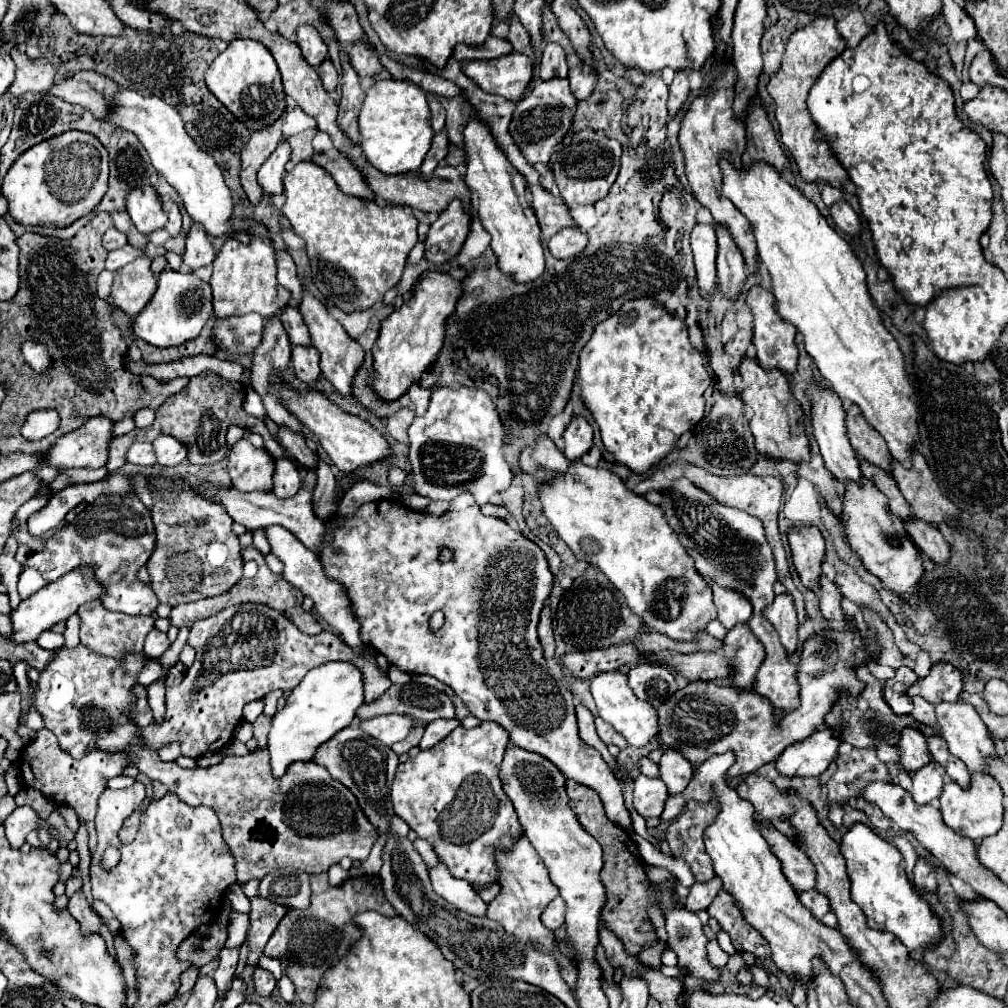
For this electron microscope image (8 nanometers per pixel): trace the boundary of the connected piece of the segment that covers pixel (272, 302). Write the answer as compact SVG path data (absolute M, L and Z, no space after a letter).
M251 223L253 227L247 229L251 233L251 243L243 245L235 239L227 239L221 247L221 251L217 253L215 261L213 261L213 275L211 275L211 289L213 289L213 315L217 319L227 319L233 315L245 315L251 311L261 313L265 319L271 319L279 313L283 313L283 309L287 307L287 303L291 301L291 293L279 285L277 281L277 267L275 267L275 249L267 237L267 229L261 225Z

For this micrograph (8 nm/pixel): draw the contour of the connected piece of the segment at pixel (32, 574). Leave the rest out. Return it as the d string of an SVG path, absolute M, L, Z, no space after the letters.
M25 567L19 575L19 595L25 599L25 597L33 595L35 591L39 591L41 587L45 587L47 583L49 581L45 581L35 567Z

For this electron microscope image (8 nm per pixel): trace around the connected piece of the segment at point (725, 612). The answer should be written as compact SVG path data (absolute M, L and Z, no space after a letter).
M711 583L713 589L713 603L719 613L719 621L731 629L735 623L747 623L751 619L751 603L739 595L739 591L727 591L727 587L719 587L717 583Z

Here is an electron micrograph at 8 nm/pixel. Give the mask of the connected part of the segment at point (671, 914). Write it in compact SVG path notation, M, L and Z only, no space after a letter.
M675 879L667 881L667 883L661 883L661 905L663 905L663 911L667 915L667 935L669 935L669 949L675 951L677 959L679 959L679 967L687 969L687 975L691 977L697 977L697 979L703 979L707 983L719 983L721 979L721 969L711 965L709 959L707 959L707 951L705 951L705 945L707 945L707 937L703 933L703 925L699 921L699 917L691 911L687 911L685 907L681 909L675 909L671 907L671 891L673 891L673 885L675 885Z

